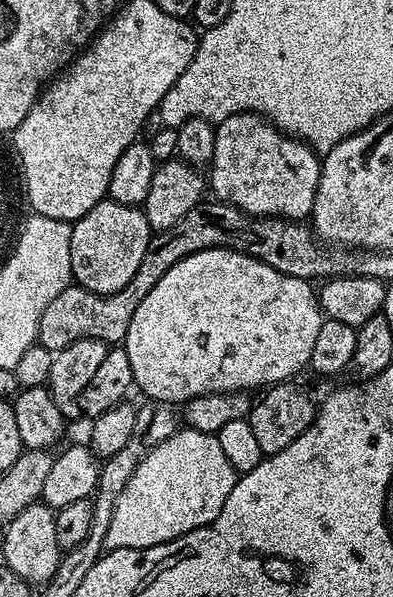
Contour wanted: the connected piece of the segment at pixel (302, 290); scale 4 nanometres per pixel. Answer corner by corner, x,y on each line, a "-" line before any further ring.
226,248
194,252
178,260
150,288
146,300
138,304
138,312
130,320
130,332
124,337
122,348
130,356
135,389
152,402
187,404
198,396
239,390
256,392
295,379
295,374
308,366
318,328
325,320
312,286
311,281
286,276
270,268
270,264
262,264
262,260

